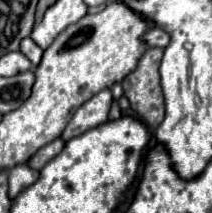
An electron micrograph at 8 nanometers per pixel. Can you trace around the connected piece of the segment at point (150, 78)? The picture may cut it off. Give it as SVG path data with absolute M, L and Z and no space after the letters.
M149 47L143 53L137 69L121 81L125 97L131 103L131 109L139 115L139 119L143 119L153 129L159 127L159 123L165 117L165 101L159 79L161 55L163 49Z

